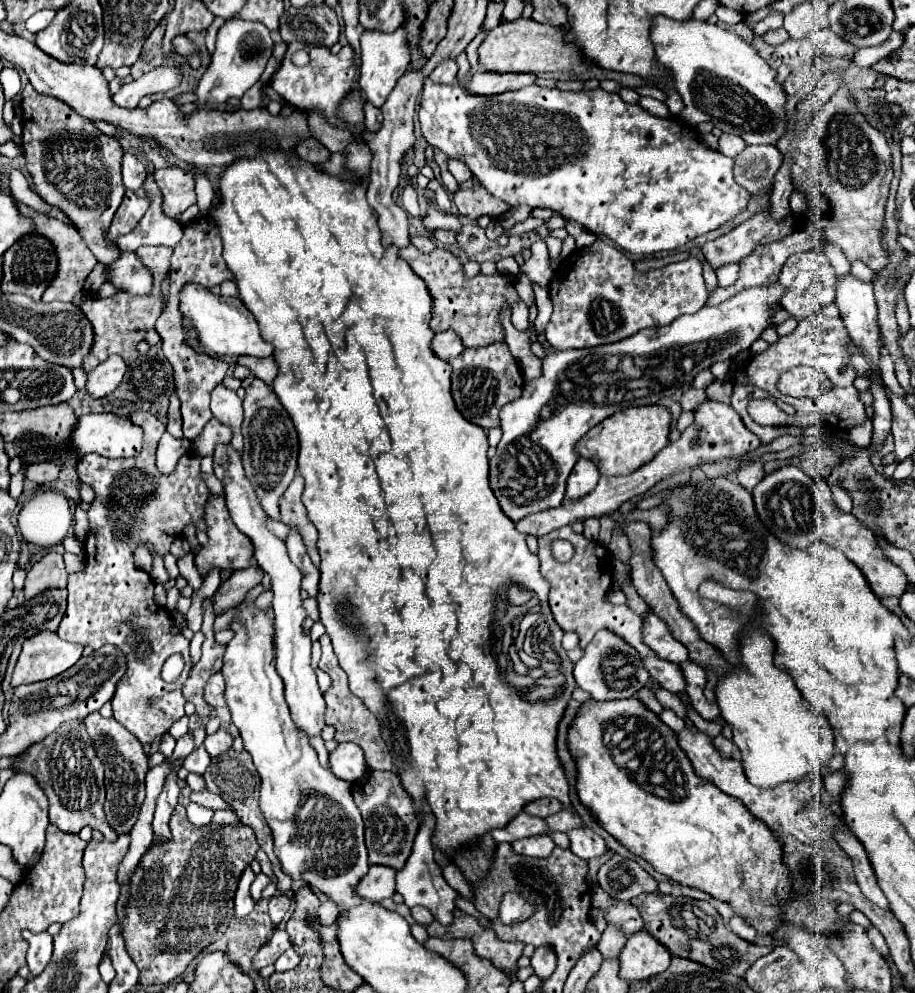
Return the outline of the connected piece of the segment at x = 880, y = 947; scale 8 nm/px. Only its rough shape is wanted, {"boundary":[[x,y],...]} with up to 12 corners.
{"boundary":[[874,926],[867,930],[874,948],[888,957],[889,948],[882,934]]}

